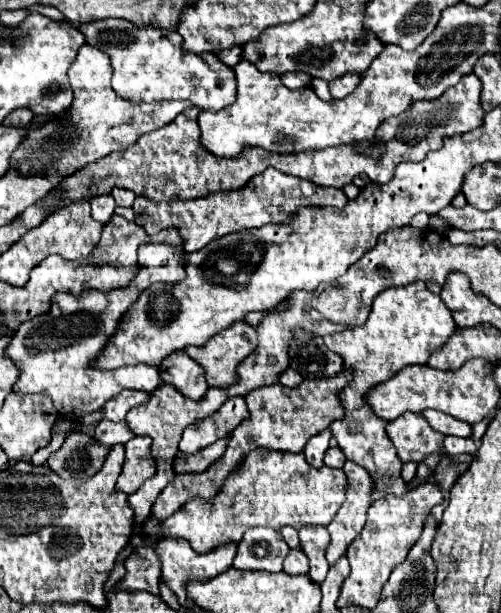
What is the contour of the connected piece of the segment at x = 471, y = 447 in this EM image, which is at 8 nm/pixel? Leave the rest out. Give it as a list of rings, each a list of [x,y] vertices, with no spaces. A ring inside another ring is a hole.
[[[446,436],[444,440],[444,448],[448,450],[450,456],[456,456],[456,454],[470,454],[470,456],[476,456],[476,444],[472,442],[472,438],[456,438],[456,436]]]

